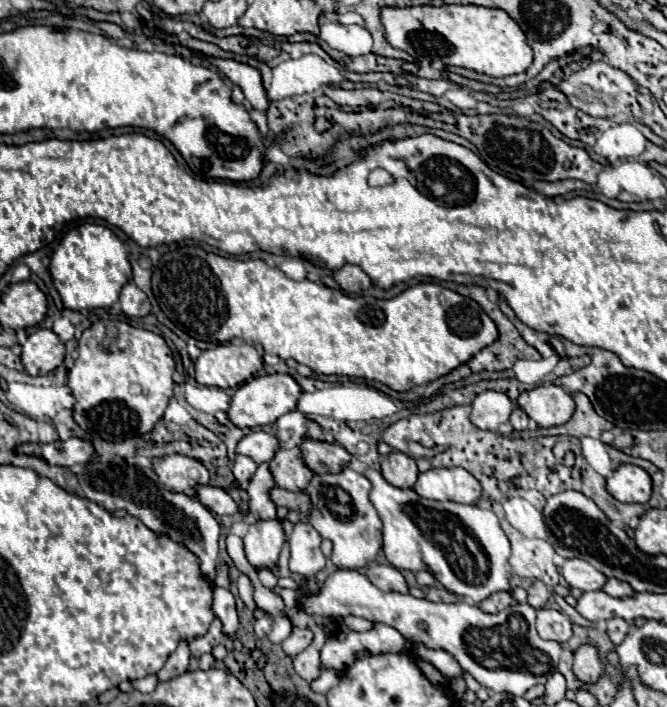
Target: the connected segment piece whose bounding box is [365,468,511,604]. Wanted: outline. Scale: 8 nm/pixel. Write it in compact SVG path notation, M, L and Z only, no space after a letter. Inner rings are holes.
M367 470L373 484L371 502L383 522L383 552L399 570L429 570L449 592L469 596L475 604L499 590L509 590L509 540L491 510L479 506L435 502L421 498L415 490L391 486L381 472Z

